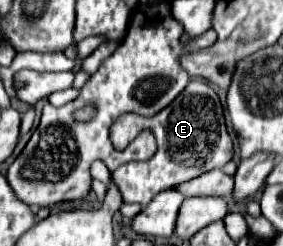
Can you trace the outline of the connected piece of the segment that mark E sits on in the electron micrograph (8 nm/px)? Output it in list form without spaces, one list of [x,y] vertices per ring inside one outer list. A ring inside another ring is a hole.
[[[190,81],[188,87],[166,107],[158,117],[122,117],[122,121],[114,123],[112,129],[112,145],[114,149],[126,149],[142,131],[152,131],[158,141],[158,151],[150,161],[126,163],[114,171],[114,183],[122,193],[124,203],[140,203],[148,205],[154,195],[164,189],[174,189],[184,181],[190,181],[204,173],[204,167],[198,167],[194,157],[206,157],[208,171],[224,167],[234,157],[234,145],[224,125],[222,107],[218,95],[208,83]],[[178,157],[192,157],[190,161],[182,161]]]

